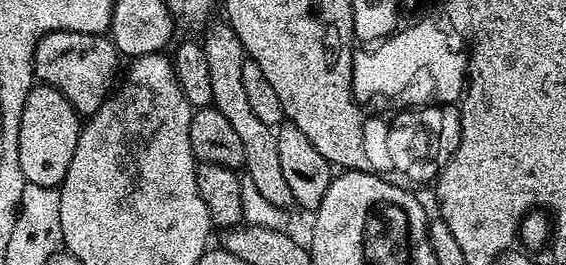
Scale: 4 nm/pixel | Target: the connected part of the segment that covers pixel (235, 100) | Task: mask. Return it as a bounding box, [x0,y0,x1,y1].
[200,23,294,208]

